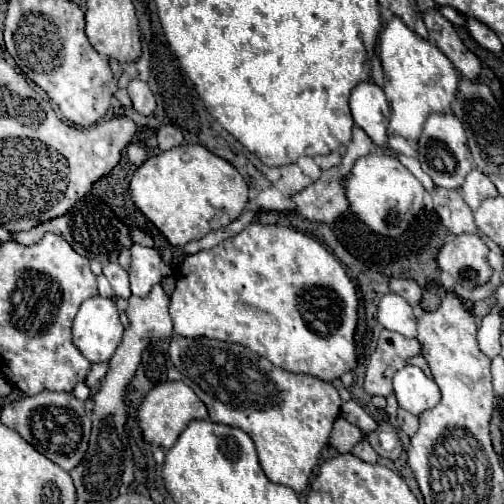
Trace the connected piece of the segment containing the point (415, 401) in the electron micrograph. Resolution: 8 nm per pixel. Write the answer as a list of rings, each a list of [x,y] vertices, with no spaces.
[[[405,365],[399,373],[395,373],[393,385],[399,407],[413,415],[421,415],[441,401],[441,391],[437,383],[415,365]]]

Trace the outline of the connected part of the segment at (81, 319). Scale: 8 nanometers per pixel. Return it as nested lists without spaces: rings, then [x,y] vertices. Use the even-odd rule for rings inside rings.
[[[85,299],[73,319],[73,345],[89,363],[109,361],[121,341],[123,325],[113,299]]]

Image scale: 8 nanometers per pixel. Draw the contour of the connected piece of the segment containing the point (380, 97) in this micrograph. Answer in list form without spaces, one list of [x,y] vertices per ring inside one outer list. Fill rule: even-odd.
[[[363,81],[351,91],[351,115],[355,125],[359,125],[377,145],[383,145],[387,139],[387,117],[389,103],[383,89],[373,81]]]

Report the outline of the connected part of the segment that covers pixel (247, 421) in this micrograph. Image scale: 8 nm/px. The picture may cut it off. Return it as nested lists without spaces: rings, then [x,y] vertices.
[[[207,337],[171,339],[169,357],[173,365],[181,371],[181,381],[185,385],[191,385],[197,397],[207,405],[211,421],[239,427],[253,439],[257,447],[259,463],[271,481],[279,485],[287,485],[297,493],[305,489],[307,479],[319,461],[321,447],[327,445],[333,423],[339,417],[339,409],[341,409],[339,393],[331,383],[311,375],[291,373],[281,367],[273,367],[265,357],[255,355],[243,345],[225,343],[225,341],[207,339]]]

